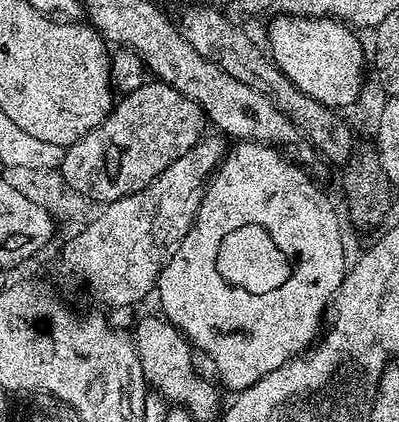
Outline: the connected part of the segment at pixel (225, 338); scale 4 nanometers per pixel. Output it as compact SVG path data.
M242 140L234 145L230 152L228 149L224 153L221 163L209 177L192 228L181 239L181 243L172 249L161 272L156 276L155 297L157 296L158 302L161 303L160 311L164 319L174 324L190 345L213 363L214 370L221 375L221 380L227 387L233 388L234 393L239 393L244 388L250 388L252 384L259 382L259 378L263 378L271 370L283 366L294 356L304 352L316 341L329 302L337 293L338 283L345 277L347 260L345 264L345 244L341 241L341 224L337 221L337 212L333 209L328 194L320 192L316 182L299 165L292 164L281 153L284 151L280 147L261 144L258 140Z

